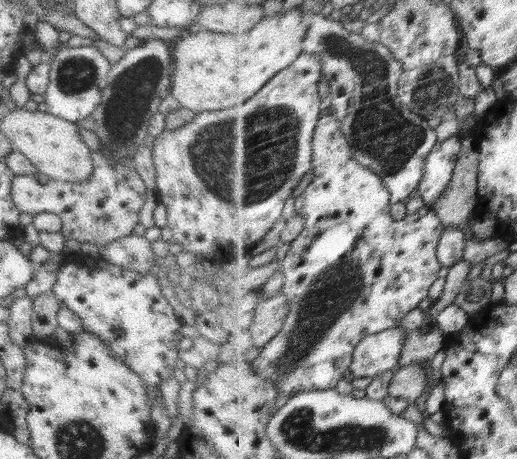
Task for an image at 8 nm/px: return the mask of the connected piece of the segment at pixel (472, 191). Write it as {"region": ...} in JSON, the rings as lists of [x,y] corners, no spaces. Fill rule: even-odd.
{"region":[[[471,134],[462,139],[462,152],[451,185],[441,199],[430,207],[440,214],[444,225],[461,227],[473,216],[472,211],[480,202],[479,167],[481,142]]]}

